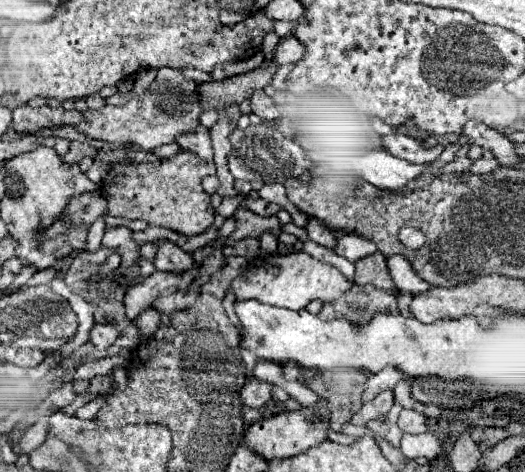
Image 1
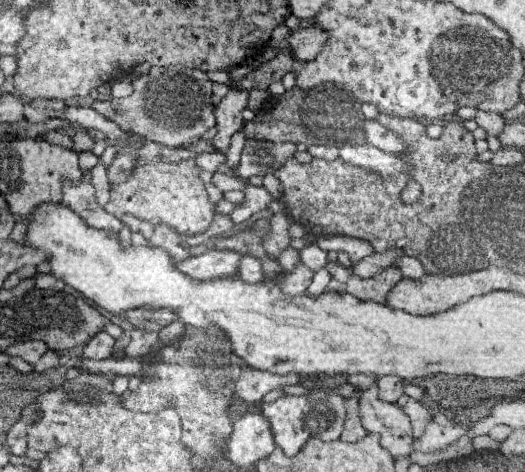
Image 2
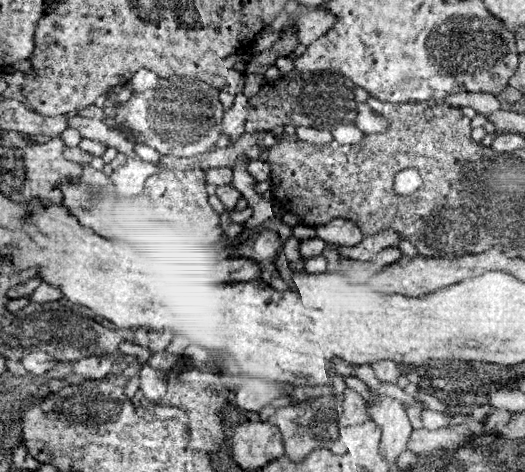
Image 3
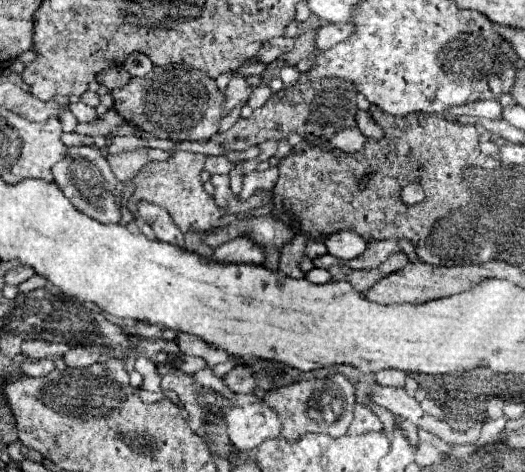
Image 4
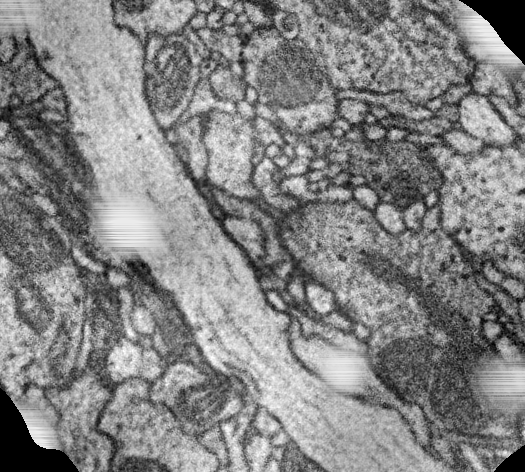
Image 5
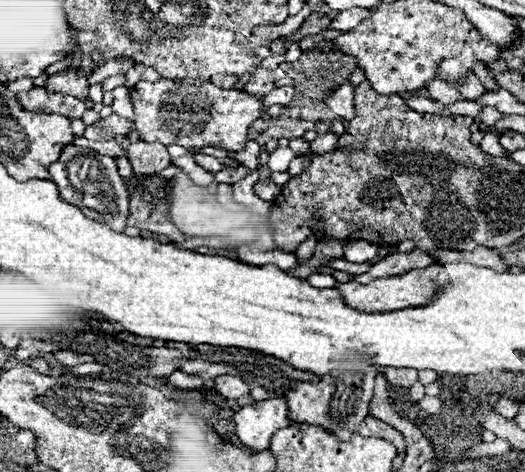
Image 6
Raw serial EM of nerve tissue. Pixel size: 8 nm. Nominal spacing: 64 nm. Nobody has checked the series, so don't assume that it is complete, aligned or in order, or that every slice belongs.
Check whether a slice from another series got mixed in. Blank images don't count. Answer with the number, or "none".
none

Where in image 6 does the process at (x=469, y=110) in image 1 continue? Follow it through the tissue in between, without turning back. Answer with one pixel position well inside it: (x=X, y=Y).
(x=399, y=46)

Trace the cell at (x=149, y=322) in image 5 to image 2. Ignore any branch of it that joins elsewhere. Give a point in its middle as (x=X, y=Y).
(x=252, y=385)

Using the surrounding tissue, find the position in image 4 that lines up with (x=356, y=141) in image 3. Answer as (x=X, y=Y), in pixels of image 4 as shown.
(x=361, y=154)

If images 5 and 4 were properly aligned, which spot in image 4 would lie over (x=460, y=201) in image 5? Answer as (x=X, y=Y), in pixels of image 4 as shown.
(x=385, y=77)

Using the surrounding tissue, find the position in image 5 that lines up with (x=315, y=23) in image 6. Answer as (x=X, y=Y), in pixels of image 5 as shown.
(x=445, y=128)

